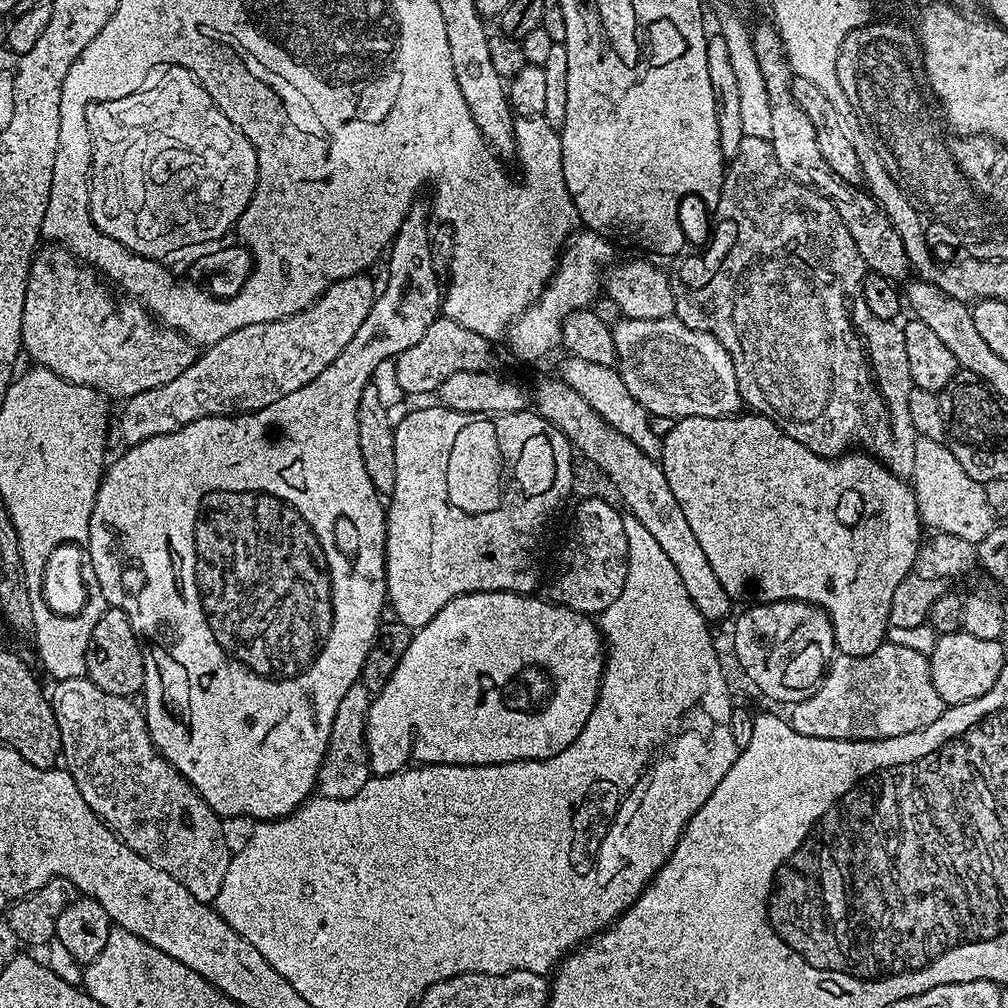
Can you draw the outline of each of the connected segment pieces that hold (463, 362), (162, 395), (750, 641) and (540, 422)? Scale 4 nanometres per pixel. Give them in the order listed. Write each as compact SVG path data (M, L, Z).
M438 318L422 334L421 340L414 342L410 350L401 352L395 357L398 384L404 394L409 397L420 396L423 392L435 393L446 378L463 372L487 372L492 365L492 348L489 337L478 334L474 330L466 330L458 322L450 318Z
M361 274L342 278L334 282L314 301L309 308L286 316L282 320L258 320L250 326L242 326L242 330L234 330L234 334L226 334L218 342L207 345L197 355L196 361L174 382L166 382L157 388L142 390L142 394L134 394L127 400L120 414L120 434L124 444L132 447L138 442L146 442L146 438L154 438L158 434L170 434L182 426L190 426L190 422L198 422L198 418L211 416L234 416L246 412L257 412L270 402L278 402L278 398L286 398L286 394L300 392L302 386L314 382L342 350L346 350L346 342L358 334L358 326L366 322L366 314L370 314L370 306L374 306L378 295L377 285L372 285L371 275Z
M779 600L745 607L736 628L740 668L764 696L793 706L806 699L825 675L838 649L830 618L805 600Z
M435 406L435 407L436 407L436 408L416 408L416 407L413 407L413 408L412 408L412 409L411 409L411 410L410 410L410 411L409 411L409 412L408 412L408 413L407 413L407 414L406 414L406 418L405 418L405 419L403 419L403 421L402 421L402 422L401 422L401 423L399 423L399 424L398 424L398 426L397 426L397 427L396 427L396 428L395 428L395 432L394 432L394 455L395 455L395 461L394 461L394 470L396 470L396 471L397 471L397 473L396 473L396 475L395 475L395 483L394 483L394 490L393 490L393 491L392 491L392 494L391 494L391 497L390 497L390 499L389 499L389 500L388 500L388 501L387 501L387 504L386 504L386 542L385 542L385 543L384 543L384 557L385 557L385 558L386 558L386 566L385 566L385 567L384 567L384 577L385 577L385 578L386 578L386 586L387 586L387 587L388 587L388 599L387 599L387 603L389 603L389 604L392 604L392 605L393 605L393 606L394 606L394 609L395 609L395 613L397 613L397 614L398 614L398 618L399 618L399 620L400 620L400 621L401 621L401 622L403 622L403 624L404 624L404 625L406 625L406 627L408 627L408 628L410 628L410 629L413 629L413 630L415 630L415 629L417 629L417 628L421 628L421 627L422 627L422 626L426 626L426 625L427 625L427 624L428 624L428 623L429 623L429 622L430 622L430 618L434 618L434 614L438 614L438 610L442 610L442 606L446 606L446 602L450 602L450 601L451 601L451 600L452 600L452 599L454 599L454 598L455 598L455 597L456 597L456 596L465 596L465 595L466 595L466 594L470 594L470 593L471 593L471 592L519 592L519 593L521 593L521 594L532 594L532 593L535 593L535 592L536 592L536 591L537 591L537 589L536 589L536 568L535 568L535 566L534 566L534 565L532 565L532 551L534 551L534 550L535 550L535 548L536 548L536 535L538 535L538 534L539 534L539 532L540 532L540 527L542 527L542 526L543 526L543 524L544 524L544 516L548 516L548 515L550 515L550 514L551 514L551 512L552 512L552 511L554 511L554 510L555 510L555 508L556 508L556 507L558 507L558 506L559 506L559 504L560 504L560 503L562 503L562 502L563 502L563 500L564 500L564 499L566 499L566 498L567 498L567 496L568 496L568 492L569 492L569 493L571 493L571 492L572 492L572 491L573 491L573 487L572 487L572 478L573 478L573 473L574 473L574 461L573 461L573 462L572 462L572 456L573 456L573 457L574 457L574 449L573 449L573 446L572 446L572 444L571 444L571 443L570 443L570 441L569 441L569 440L568 440L568 438L567 438L567 436L563 436L563 434L561 434L561 432L559 432L559 431L558 431L558 430L557 430L557 428L556 428L556 427L555 427L555 425L553 425L553 424L551 424L551 423L549 423L549 421L548 421L548 420L543 420L543 418L541 418L541 416L540 416L540 415L538 415L538 414L537 414L537 413L536 413L536 412L535 412L535 411L532 411L532 410L525 410L525 411L523 411L523 412L507 412L507 413L506 413L506 414L498 414L498 415L497 415L497 416L494 416L494 415L491 415L491 416L487 416L487 415L486 415L486 414L469 414L469 413L467 413L467 412L459 412L459 411L458 411L458 410L450 410L450 409L449 409L449 408L445 408L445 407L443 407L443 406Z

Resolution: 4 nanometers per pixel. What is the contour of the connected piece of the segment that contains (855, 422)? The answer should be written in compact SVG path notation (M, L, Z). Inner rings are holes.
M744 135L742 143L738 145L738 154L734 154L734 158L727 161L718 206L711 216L712 237L709 238L704 253L701 256L685 255L680 258L685 260L677 259L677 264L668 272L668 281L676 303L676 318L686 322L694 330L710 333L714 338L718 338L718 342L722 342L722 346L726 346L734 362L743 403L750 404L753 413L772 420L783 432L790 434L794 442L802 442L806 450L814 450L814 454L825 458L842 456L852 449L863 450L867 455L885 464L895 476L911 477L918 434L914 430L914 422L910 422L910 390L914 385L910 378L910 365L906 359L904 329L899 323L874 318L874 314L870 314L870 306L866 306L864 297L864 259L862 254L858 254L858 246L854 246L854 238L850 238L850 230L846 230L846 222L842 222L836 205L820 192L815 192L813 188L790 178L790 174L786 174L786 170L778 166L778 158L774 158L771 140Z

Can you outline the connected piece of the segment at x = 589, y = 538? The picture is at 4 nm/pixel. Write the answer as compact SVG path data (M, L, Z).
M592 494L576 508L568 545L560 552L560 565L552 580L551 599L575 612L595 617L606 611L622 594L628 573L628 547L621 509L607 504L600 494Z

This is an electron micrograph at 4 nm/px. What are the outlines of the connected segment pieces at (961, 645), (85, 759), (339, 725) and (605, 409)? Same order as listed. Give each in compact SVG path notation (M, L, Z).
M963 630L937 639L930 655L932 682L945 705L965 704L974 698L982 698L982 694L986 694L986 690L998 682L998 674L1006 666L1001 644L999 639L976 638Z
M84 676L58 680L51 686L50 699L60 731L62 764L74 778L86 804L100 815L100 819L126 846L130 846L130 850L142 854L154 866L166 870L170 878L182 882L194 898L204 904L215 902L233 857L224 837L225 821L196 793L196 787L156 749L141 705L126 696L106 694L106 690L94 686L94 682Z
M356 681L354 686L346 690L345 697L338 704L331 728L330 742L323 763L320 764L316 790L321 796L331 800L352 798L358 794L362 786L371 779L368 748L365 746L365 718L371 704L372 693L366 685Z
M565 355L563 359L559 372L562 379L571 388L578 390L578 394L582 394L582 398L586 398L590 406L594 406L594 410L610 427L633 440L647 456L659 457L661 437L650 430L648 425L650 414L638 403L634 394L626 390L626 382L622 382L619 371L615 367L598 366L598 362L586 362L577 356Z

